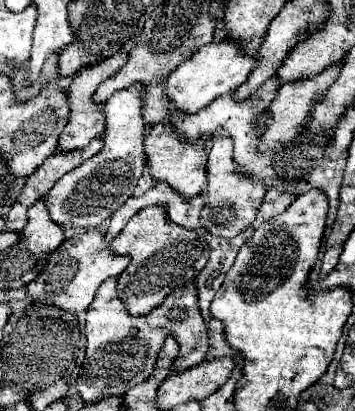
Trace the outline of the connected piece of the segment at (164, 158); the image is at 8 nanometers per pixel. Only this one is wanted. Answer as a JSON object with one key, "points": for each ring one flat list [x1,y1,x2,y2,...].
{"points":[[160,122,160,124,152,126,148,136,144,138,144,152,148,156,146,166,150,168,152,180,166,182,184,200,190,200,196,194,202,194,202,190,206,188,206,178,204,178,206,146,204,146,204,142,200,142,200,146,180,146,180,142,176,142,176,138,172,138,172,126]]}

